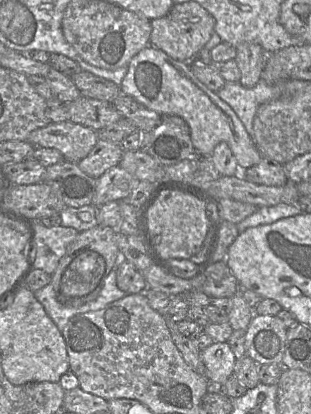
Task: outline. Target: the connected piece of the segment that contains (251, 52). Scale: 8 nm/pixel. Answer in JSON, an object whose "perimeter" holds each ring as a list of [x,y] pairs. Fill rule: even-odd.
{"perimeter":[[[241,43],[236,46],[235,61],[241,73],[240,83],[245,88],[254,87],[262,78],[266,60],[263,48],[254,43]]]}

